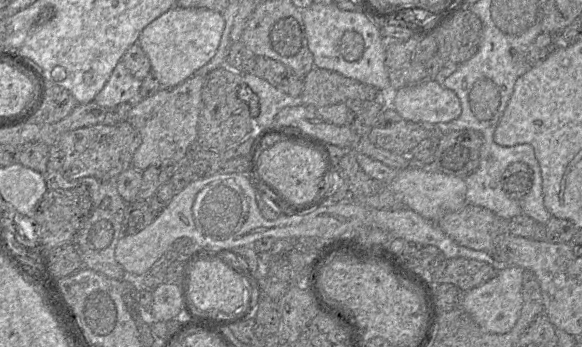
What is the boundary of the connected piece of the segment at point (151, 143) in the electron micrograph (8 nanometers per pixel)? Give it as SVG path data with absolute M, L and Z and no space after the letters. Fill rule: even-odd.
M193 75L174 88L162 88L148 98L131 102L127 121L139 132L141 145L132 158L132 167L144 171L153 165L179 165L197 141L202 89L206 76Z

